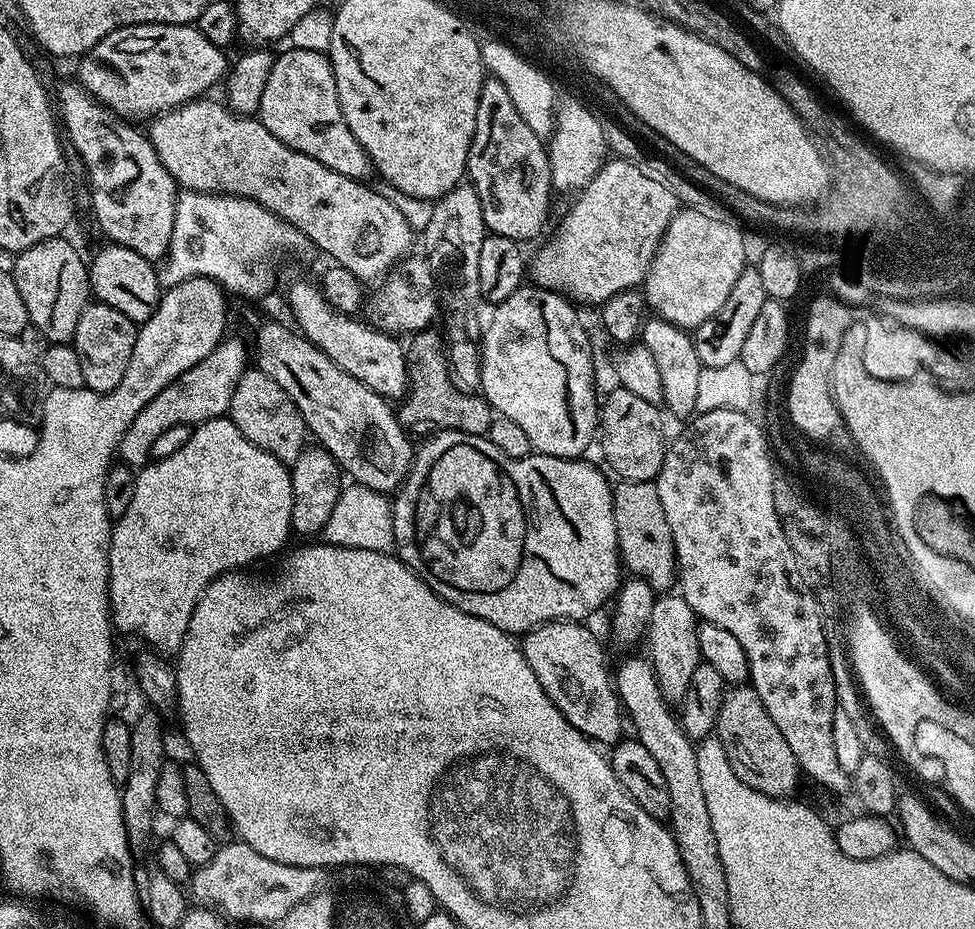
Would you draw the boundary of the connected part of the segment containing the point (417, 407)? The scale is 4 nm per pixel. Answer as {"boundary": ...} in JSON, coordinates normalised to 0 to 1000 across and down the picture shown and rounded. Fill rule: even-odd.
{"boundary":[[[444,355],[422,358],[414,377],[414,393],[418,399],[418,421],[408,435],[410,457],[424,463],[432,456],[447,463],[471,462],[478,467],[495,469],[503,463],[506,450],[504,435],[495,425],[474,422],[466,416],[459,395],[457,366]],[[410,438],[410,439],[409,439]]]}

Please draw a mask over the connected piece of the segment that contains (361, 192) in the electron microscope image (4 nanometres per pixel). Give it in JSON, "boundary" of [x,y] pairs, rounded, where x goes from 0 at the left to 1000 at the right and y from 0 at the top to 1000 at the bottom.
{"boundary":[[[202,105],[193,109],[192,112],[184,112],[181,116],[175,116],[172,121],[166,122],[159,126],[151,135],[150,145],[156,155],[156,160],[162,166],[162,170],[166,174],[166,179],[170,179],[170,183],[181,193],[182,199],[186,203],[194,207],[222,207],[226,211],[247,211],[253,215],[265,217],[273,226],[277,226],[285,235],[289,235],[297,243],[305,245],[309,252],[314,255],[317,264],[329,267],[344,283],[349,284],[355,291],[359,291],[359,295],[363,295],[371,304],[377,301],[389,302],[398,296],[409,285],[410,281],[415,279],[424,270],[423,257],[425,251],[421,242],[416,239],[416,235],[412,235],[412,226],[408,226],[408,222],[404,222],[404,217],[400,217],[394,211],[393,206],[385,207],[382,202],[376,202],[376,197],[364,194],[358,189],[348,189],[343,183],[338,183],[338,179],[330,179],[330,174],[326,174],[322,170],[318,170],[314,166],[310,166],[306,161],[302,161],[297,157],[293,157],[289,153],[285,153],[285,149],[281,149],[281,144],[277,144],[277,140],[273,140],[273,136],[266,129],[256,125],[246,125],[238,119],[233,111],[222,108],[213,108],[214,105]]]}

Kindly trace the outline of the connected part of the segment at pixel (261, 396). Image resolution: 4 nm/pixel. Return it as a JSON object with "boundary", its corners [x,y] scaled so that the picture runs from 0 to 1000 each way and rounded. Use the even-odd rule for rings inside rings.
{"boundary":[[[252,398],[248,403],[236,428],[233,447],[240,459],[248,463],[250,470],[261,476],[261,480],[273,484],[273,489],[281,489],[281,493],[293,501],[297,502],[312,488],[314,462],[306,437],[302,437],[297,424],[293,424],[293,420],[289,420],[281,407],[273,407],[273,403],[266,398]]]}

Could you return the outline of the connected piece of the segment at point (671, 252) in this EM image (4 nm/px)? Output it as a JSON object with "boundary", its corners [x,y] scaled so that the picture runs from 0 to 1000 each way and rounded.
{"boundary":[[[698,223],[694,227],[675,265],[665,298],[661,300],[658,307],[664,330],[668,335],[670,332],[673,335],[670,337],[676,343],[693,349],[703,355],[713,355],[717,349],[734,340],[736,334],[741,334],[741,325],[749,321],[749,312],[753,312],[753,304],[757,304],[757,299],[768,283],[763,254],[754,245],[756,242],[750,236],[747,237],[737,237],[736,234],[729,233],[726,228],[717,228],[714,224]]]}

